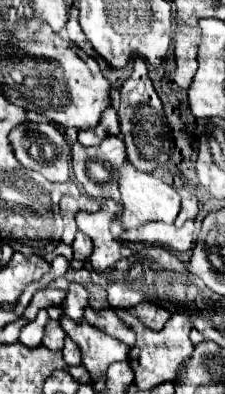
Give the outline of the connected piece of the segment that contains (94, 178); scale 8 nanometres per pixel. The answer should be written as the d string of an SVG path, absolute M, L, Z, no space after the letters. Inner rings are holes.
M107 136L101 144L85 148L79 142L71 146L71 164L77 182L91 198L121 200L117 190L117 170L125 162L125 144L117 136ZM107 142L107 162L105 162Z

